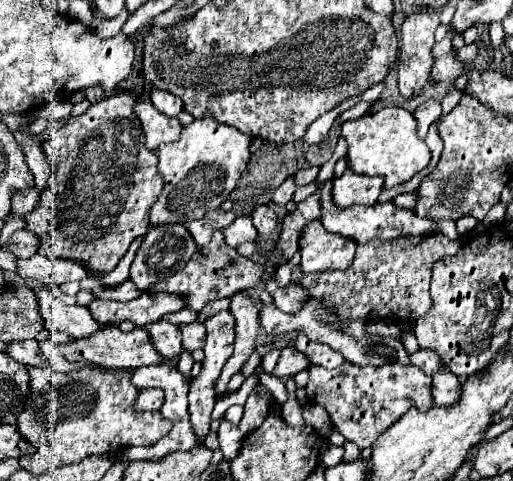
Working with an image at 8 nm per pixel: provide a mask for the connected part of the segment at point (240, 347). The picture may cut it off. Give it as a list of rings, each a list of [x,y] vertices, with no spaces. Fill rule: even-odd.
[[[241,292],[231,296],[231,314],[235,316],[235,352],[233,356],[225,362],[225,368],[221,370],[221,376],[215,382],[215,392],[221,394],[227,390],[227,382],[231,376],[239,372],[239,368],[249,360],[253,348],[255,348],[255,338],[257,338],[257,308],[249,298],[243,298]]]

